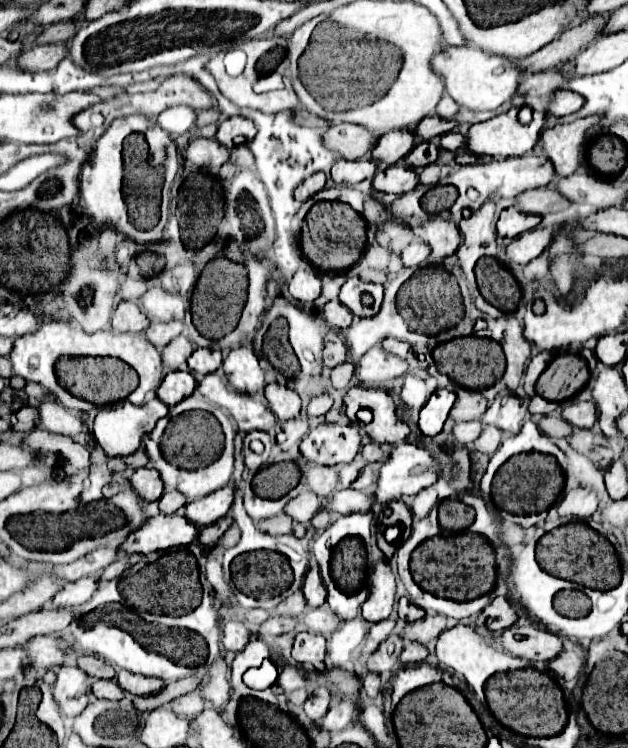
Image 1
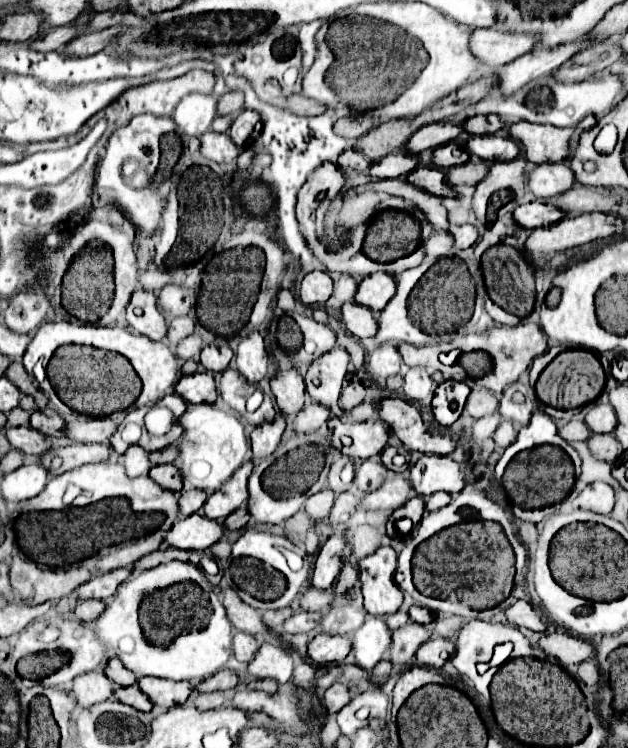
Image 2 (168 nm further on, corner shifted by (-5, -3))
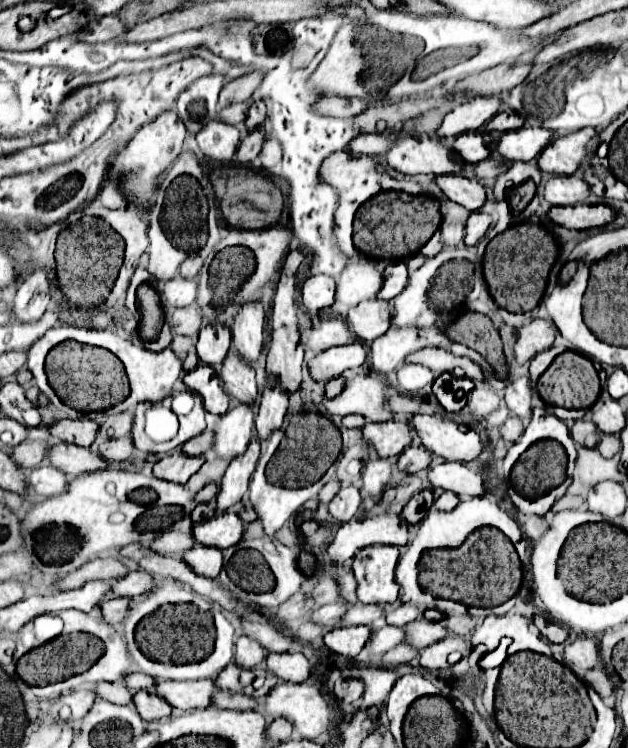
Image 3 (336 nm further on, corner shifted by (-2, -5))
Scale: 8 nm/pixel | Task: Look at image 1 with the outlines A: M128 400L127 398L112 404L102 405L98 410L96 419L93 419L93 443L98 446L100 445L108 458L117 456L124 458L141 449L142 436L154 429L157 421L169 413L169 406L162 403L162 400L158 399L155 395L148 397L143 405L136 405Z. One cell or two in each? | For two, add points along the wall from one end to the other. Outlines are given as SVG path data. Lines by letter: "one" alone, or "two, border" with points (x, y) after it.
A: one

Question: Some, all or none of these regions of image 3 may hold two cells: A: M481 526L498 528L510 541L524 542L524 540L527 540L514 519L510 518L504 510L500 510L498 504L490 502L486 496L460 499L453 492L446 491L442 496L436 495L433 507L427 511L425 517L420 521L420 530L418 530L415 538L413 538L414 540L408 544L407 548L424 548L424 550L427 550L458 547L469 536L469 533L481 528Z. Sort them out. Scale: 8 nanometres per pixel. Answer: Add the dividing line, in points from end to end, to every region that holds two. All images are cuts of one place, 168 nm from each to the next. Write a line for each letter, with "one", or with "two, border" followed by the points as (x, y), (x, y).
A: two, border (460, 499), (449, 510), (438, 510), (432, 507)

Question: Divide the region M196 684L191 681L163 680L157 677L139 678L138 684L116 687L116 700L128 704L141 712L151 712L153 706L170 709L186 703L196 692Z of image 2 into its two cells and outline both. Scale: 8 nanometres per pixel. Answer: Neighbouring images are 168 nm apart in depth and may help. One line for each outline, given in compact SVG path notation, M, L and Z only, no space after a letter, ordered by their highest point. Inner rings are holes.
M157 677L139 678L137 687L146 694L155 706L170 709L186 703L196 692L196 684L191 681L163 680Z
M137 685L116 687L114 696L116 700L123 702L123 704L128 704L141 712L147 713L153 710L153 702Z

